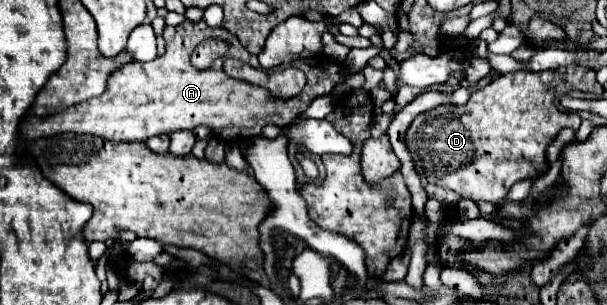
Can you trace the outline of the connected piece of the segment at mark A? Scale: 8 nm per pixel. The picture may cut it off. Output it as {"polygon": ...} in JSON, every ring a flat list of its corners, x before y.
{"polygon":[[201,20,197,24,185,22,181,26,165,26,162,36,165,38,163,56,145,64,125,64,109,76,107,88,101,96,75,104,65,112,45,118,31,114,25,116,19,124,19,136,25,140,37,140,73,132,101,136,111,142,147,142,151,136,171,134,177,130,193,130,195,126,203,124,215,134,215,138,237,142,241,138,257,136,261,122,273,122,267,120,267,102,271,102,271,94,265,88,229,78,221,68,223,60,213,62,213,66,207,70,195,70,189,62,197,42,211,36,231,38,229,32,225,32,221,26,209,28]]}

